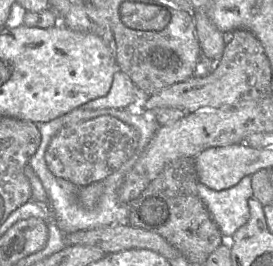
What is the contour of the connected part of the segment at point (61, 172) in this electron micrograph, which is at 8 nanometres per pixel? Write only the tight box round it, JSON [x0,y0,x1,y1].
[45,115,137,187]

